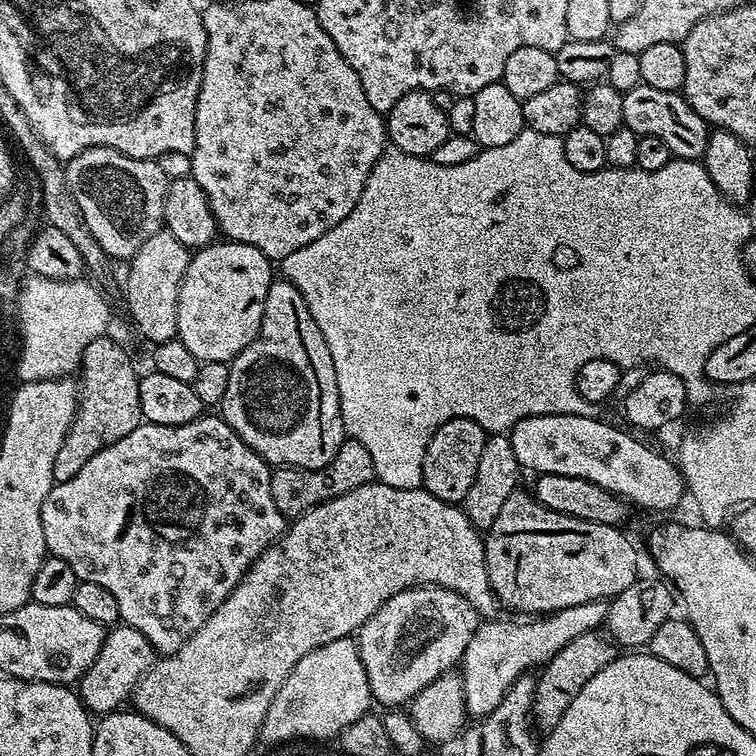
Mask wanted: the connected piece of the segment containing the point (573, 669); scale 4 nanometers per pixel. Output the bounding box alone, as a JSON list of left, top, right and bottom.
[532,630,618,734]

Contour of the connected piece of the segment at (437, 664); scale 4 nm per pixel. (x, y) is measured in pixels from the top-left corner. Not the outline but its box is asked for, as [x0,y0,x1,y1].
[356,588,482,706]

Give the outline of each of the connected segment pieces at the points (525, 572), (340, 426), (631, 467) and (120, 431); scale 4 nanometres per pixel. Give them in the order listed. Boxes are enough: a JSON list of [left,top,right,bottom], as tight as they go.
[[483,490,641,618],[218,278,346,468],[507,414,686,512],[52,334,142,483]]

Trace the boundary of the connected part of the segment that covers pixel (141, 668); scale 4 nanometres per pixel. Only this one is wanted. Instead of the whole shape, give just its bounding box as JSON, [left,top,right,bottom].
[78,623,157,714]

